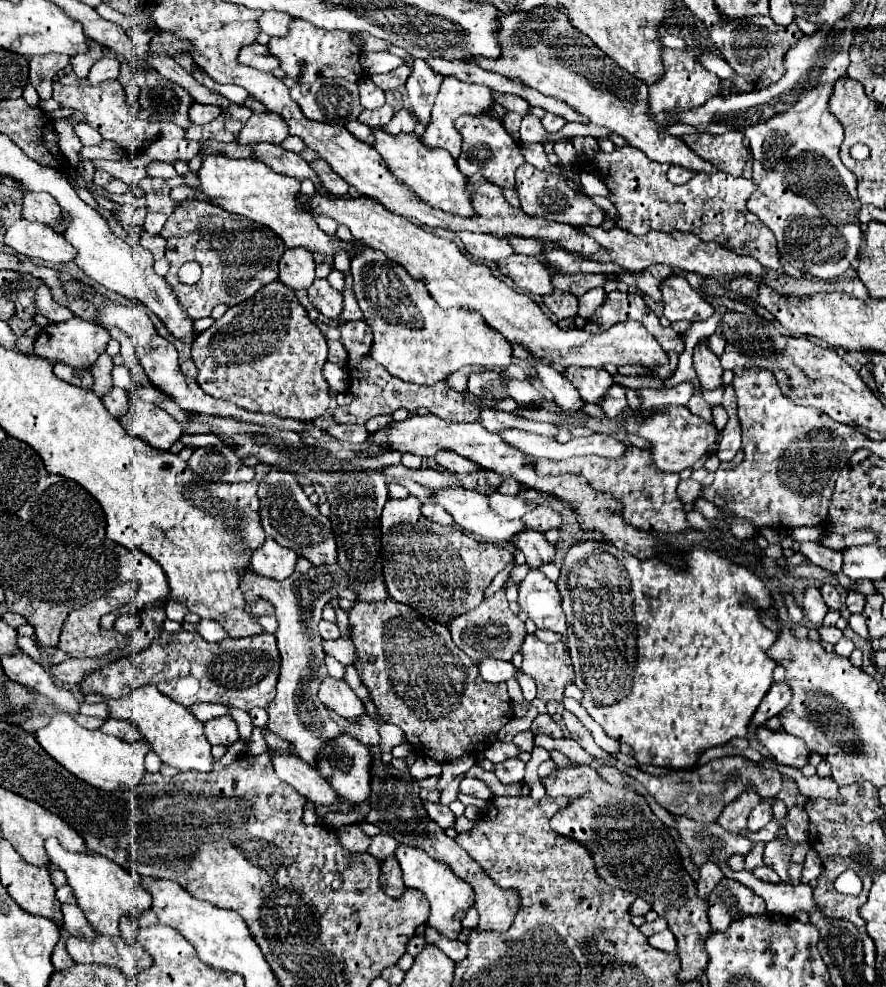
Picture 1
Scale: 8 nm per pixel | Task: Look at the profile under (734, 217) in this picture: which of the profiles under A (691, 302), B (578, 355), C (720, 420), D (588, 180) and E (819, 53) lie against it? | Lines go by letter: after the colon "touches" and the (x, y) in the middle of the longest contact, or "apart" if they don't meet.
A: apart
B: apart
C: apart
D: touches (600, 178)
E: touches (773, 234)

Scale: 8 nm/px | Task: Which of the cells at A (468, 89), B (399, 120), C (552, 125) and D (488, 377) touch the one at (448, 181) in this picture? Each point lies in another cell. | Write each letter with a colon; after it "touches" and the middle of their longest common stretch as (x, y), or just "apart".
A: touches (437, 147)
B: touches (396, 133)
C: apart
D: apart

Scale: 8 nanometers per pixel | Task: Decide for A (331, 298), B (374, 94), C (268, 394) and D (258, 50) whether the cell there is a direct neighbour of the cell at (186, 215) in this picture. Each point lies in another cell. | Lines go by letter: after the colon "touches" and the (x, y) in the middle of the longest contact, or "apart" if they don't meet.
A: apart
B: apart
C: touches (255, 293)
D: apart

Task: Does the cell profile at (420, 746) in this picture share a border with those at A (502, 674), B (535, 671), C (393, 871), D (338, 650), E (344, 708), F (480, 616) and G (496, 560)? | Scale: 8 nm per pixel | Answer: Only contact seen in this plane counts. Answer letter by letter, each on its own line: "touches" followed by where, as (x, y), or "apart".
A: touches (486, 680)
B: apart
C: apart
D: touches (355, 650)
E: touches (358, 716)
F: touches (459, 647)
G: touches (419, 612)

